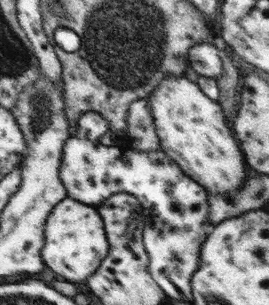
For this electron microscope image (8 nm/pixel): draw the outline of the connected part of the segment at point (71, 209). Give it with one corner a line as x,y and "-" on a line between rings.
66,196
66,201
62,200
56,205
52,215
50,225
46,225
46,265
54,273
62,275
64,279
72,283
86,281
98,269
98,265
109,252
102,217
98,215
94,207
82,205
68,196

